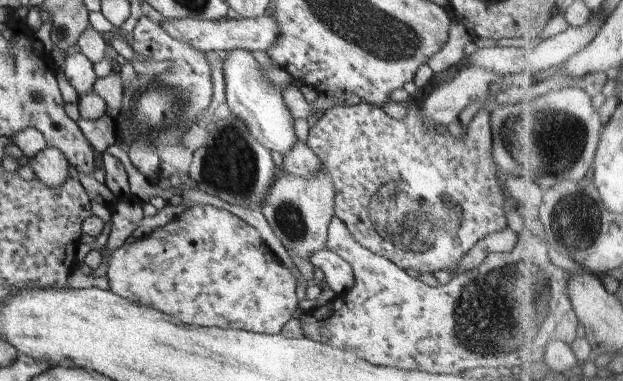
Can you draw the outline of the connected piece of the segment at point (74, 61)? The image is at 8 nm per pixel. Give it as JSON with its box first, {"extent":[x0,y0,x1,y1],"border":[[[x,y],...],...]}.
{"extent":[62,50,97,98],"border":[[[80,50],[69,52],[62,67],[65,77],[74,86],[74,90],[80,98],[93,94],[92,86],[94,86],[97,76],[93,69],[93,63]]]}

